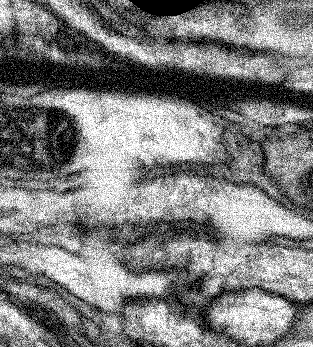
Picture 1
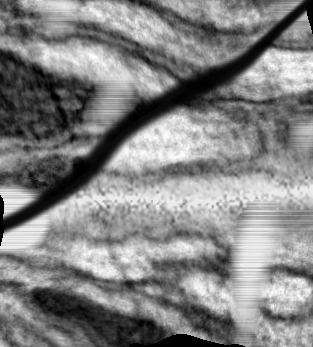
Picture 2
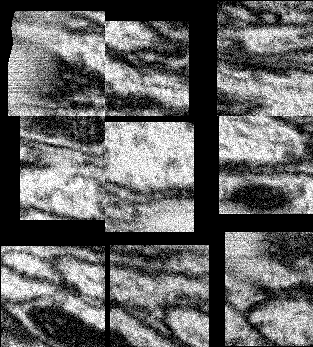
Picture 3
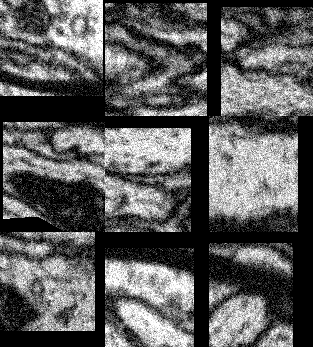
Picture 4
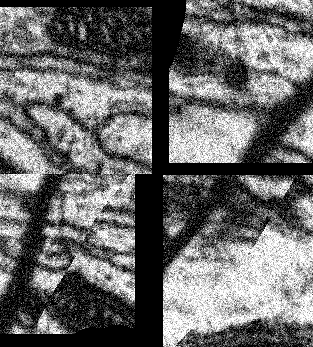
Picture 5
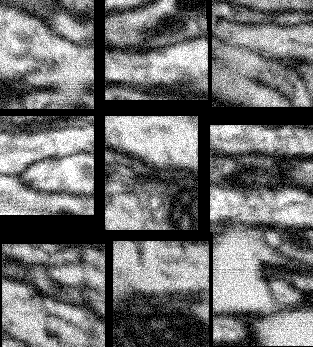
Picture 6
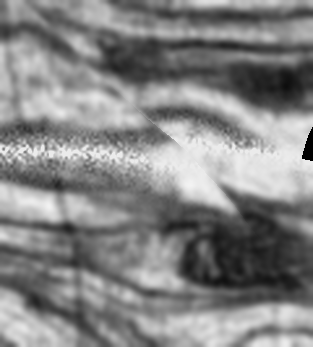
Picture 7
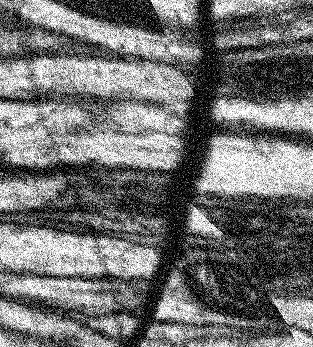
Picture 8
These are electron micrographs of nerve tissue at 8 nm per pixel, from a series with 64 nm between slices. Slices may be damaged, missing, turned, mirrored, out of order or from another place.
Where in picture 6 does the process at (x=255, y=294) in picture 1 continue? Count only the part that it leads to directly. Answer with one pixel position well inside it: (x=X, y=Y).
(x=82, y=174)

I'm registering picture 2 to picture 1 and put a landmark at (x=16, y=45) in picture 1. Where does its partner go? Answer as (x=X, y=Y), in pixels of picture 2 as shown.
(x=13, y=3)

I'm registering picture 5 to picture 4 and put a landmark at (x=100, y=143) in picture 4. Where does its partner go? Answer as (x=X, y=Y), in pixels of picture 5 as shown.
(x=100, y=236)

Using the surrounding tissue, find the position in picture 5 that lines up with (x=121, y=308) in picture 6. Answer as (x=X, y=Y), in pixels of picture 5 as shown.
(x=263, y=337)

